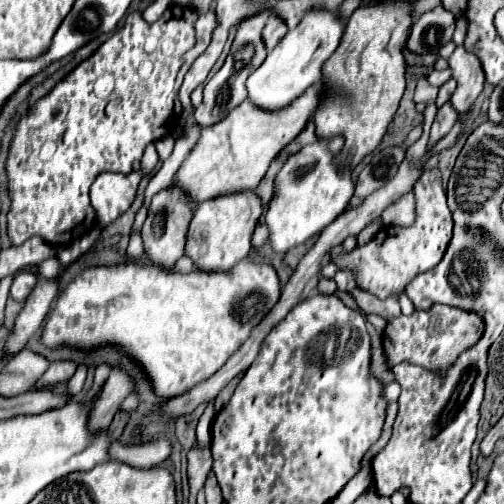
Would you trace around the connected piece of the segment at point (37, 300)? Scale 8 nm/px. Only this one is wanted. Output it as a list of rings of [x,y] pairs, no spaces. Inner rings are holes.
[[[48,280],[48,282],[38,282],[38,288],[32,290],[30,298],[26,300],[22,312],[16,318],[14,332],[6,342],[8,354],[18,354],[26,346],[28,338],[40,328],[40,324],[44,322],[44,318],[50,310],[50,304],[56,296],[56,288],[58,288],[56,282]]]

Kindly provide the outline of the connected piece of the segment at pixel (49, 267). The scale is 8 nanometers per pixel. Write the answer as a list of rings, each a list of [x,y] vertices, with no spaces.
[[[48,258],[48,260],[40,262],[40,266],[38,266],[38,268],[40,268],[38,274],[44,276],[44,278],[54,278],[54,276],[60,276],[62,272],[66,272],[70,266],[72,266],[72,264],[68,264],[68,266],[60,264],[58,258]]]

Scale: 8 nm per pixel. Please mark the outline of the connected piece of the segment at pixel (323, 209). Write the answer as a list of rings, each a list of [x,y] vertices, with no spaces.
[[[342,138],[330,142],[316,140],[292,154],[274,180],[274,196],[266,210],[266,226],[274,252],[288,252],[290,248],[306,242],[310,236],[320,234],[338,214],[342,214],[354,194],[350,172],[340,174],[332,164],[332,156],[340,150]]]

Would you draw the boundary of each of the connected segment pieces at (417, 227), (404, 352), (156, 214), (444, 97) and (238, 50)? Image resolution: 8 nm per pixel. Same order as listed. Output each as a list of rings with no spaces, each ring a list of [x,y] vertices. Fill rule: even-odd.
[[[426,170],[414,184],[416,192],[416,222],[408,228],[384,226],[364,246],[344,254],[338,246],[332,250],[332,262],[336,266],[348,266],[356,270],[358,288],[384,298],[404,292],[407,284],[416,276],[434,268],[443,258],[452,236],[452,214],[446,204],[446,192],[442,188],[440,170]]]
[[[435,304],[428,312],[414,310],[412,316],[388,320],[388,326],[384,330],[386,364],[388,368],[394,368],[398,362],[408,362],[444,376],[448,368],[458,360],[456,352],[462,352],[462,348],[472,348],[482,338],[482,334],[484,324],[476,312],[452,308],[446,304]]]
[[[162,190],[152,198],[148,218],[142,226],[142,242],[144,242],[144,252],[150,256],[152,264],[162,266],[170,270],[178,258],[184,256],[184,242],[186,242],[186,232],[188,232],[188,222],[192,218],[194,210],[190,204],[184,200],[180,190]]]
[[[452,78],[452,80],[448,80],[448,82],[440,88],[438,98],[436,98],[436,106],[442,106],[444,102],[448,102],[448,100],[450,100],[450,96],[452,96],[452,92],[454,92],[454,88],[456,88],[456,80]]]
[[[262,8],[258,10],[256,14],[244,18],[238,26],[236,26],[236,36],[234,36],[234,42],[232,42],[232,48],[226,56],[226,62],[224,66],[208,80],[208,84],[204,86],[204,100],[202,104],[196,108],[196,120],[202,122],[202,126],[212,126],[216,122],[220,122],[222,118],[228,116],[228,112],[238,106],[240,102],[244,102],[244,98],[248,96],[246,94],[246,78],[264,62],[266,58],[266,46],[264,46],[264,40],[262,40],[262,30],[266,26],[266,20],[268,16],[272,14],[270,8]]]

